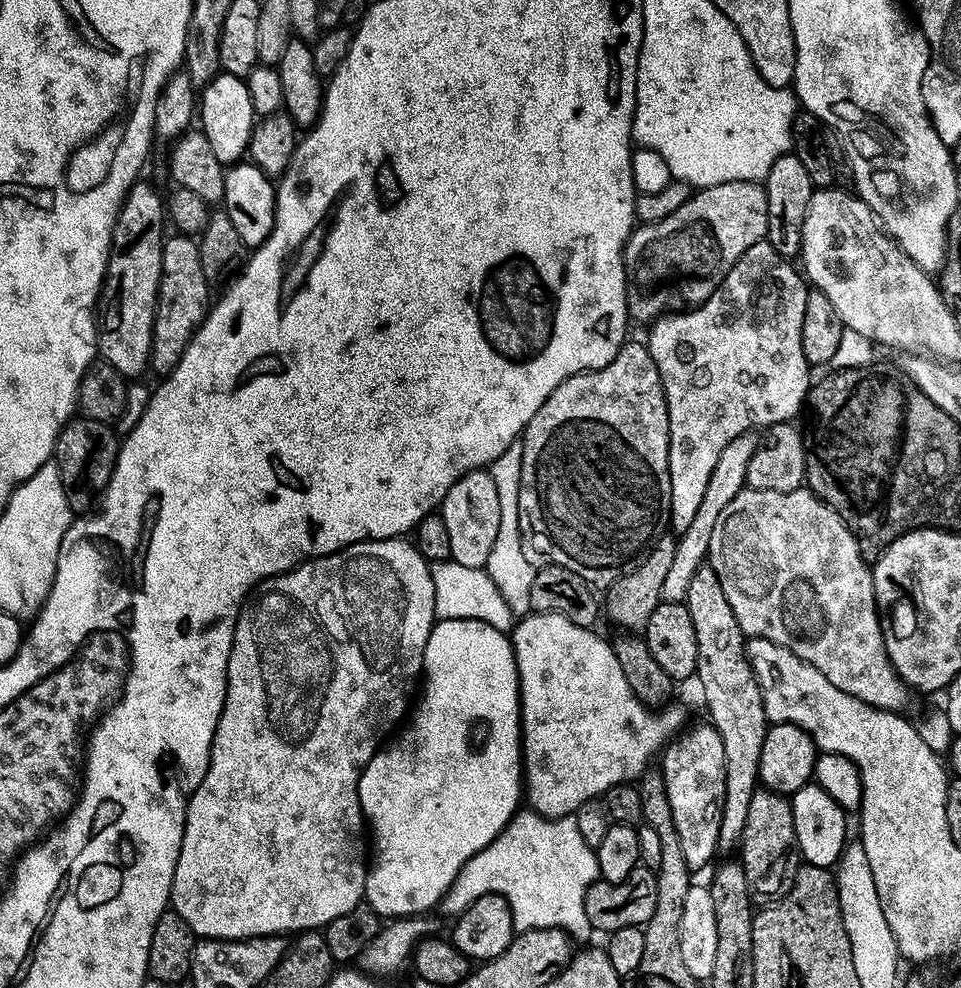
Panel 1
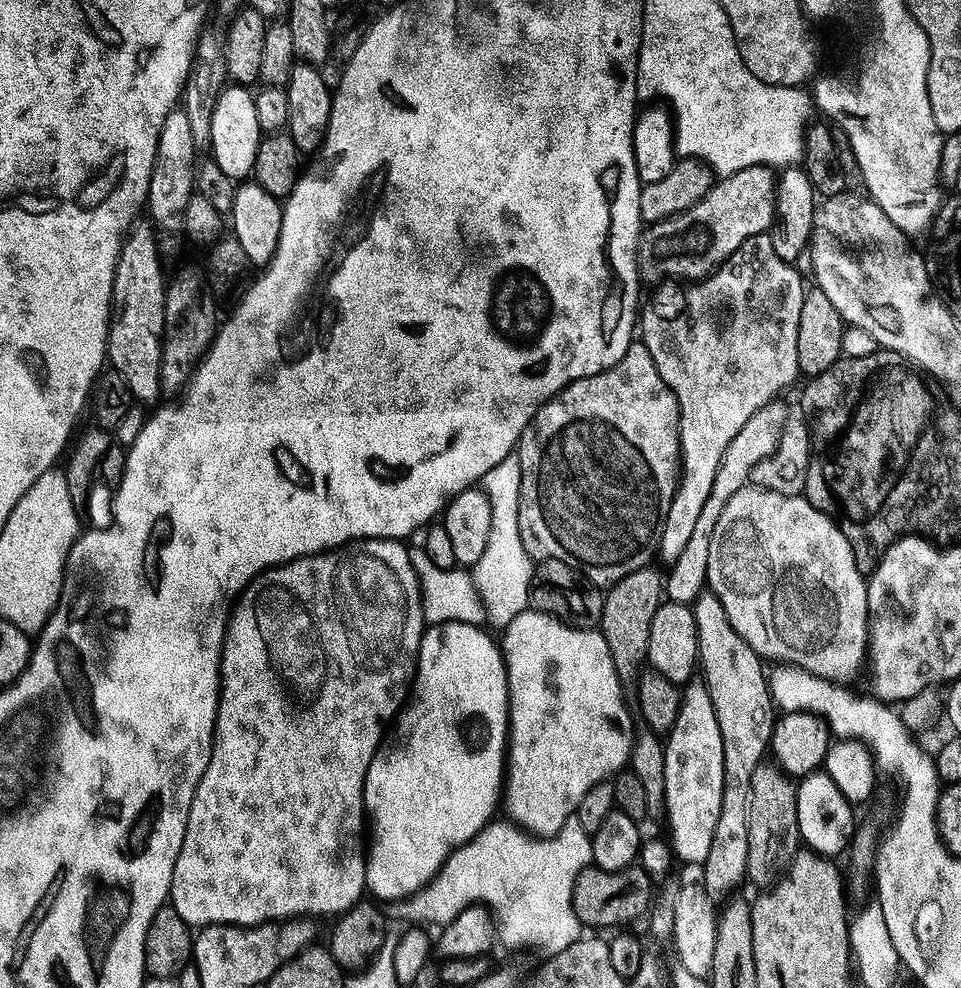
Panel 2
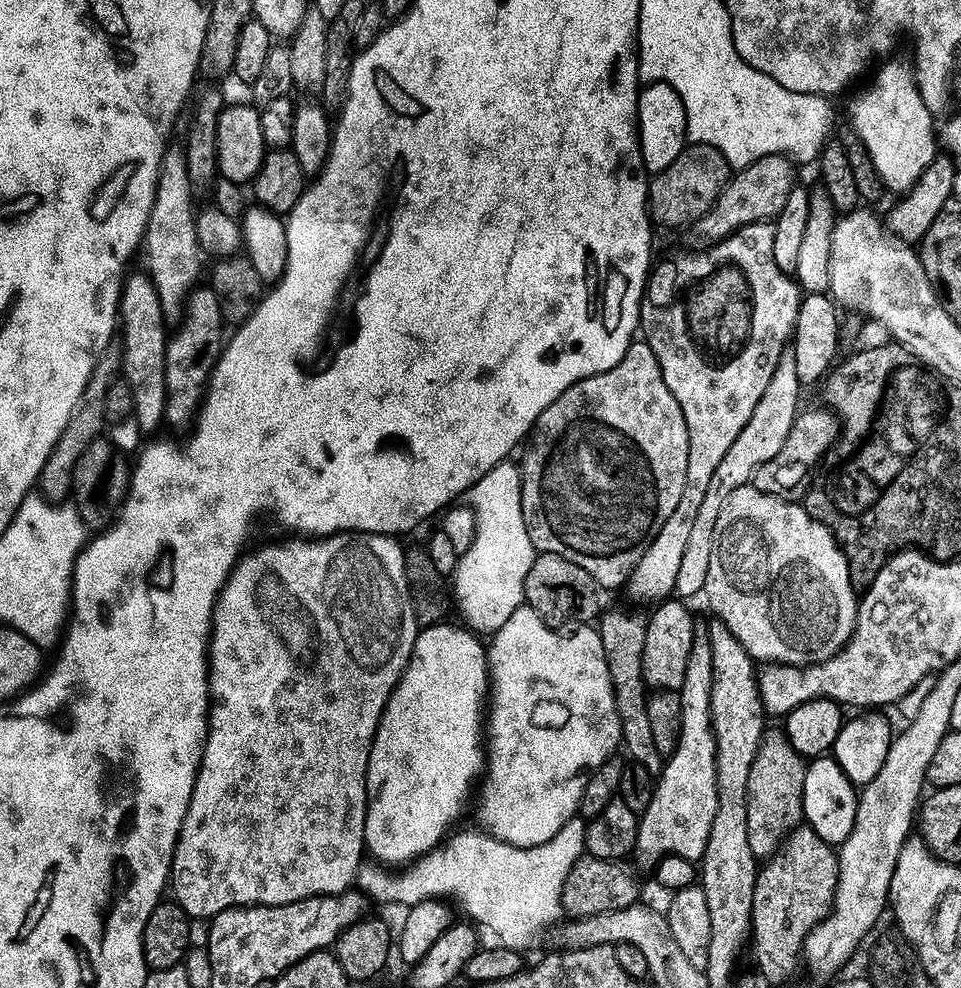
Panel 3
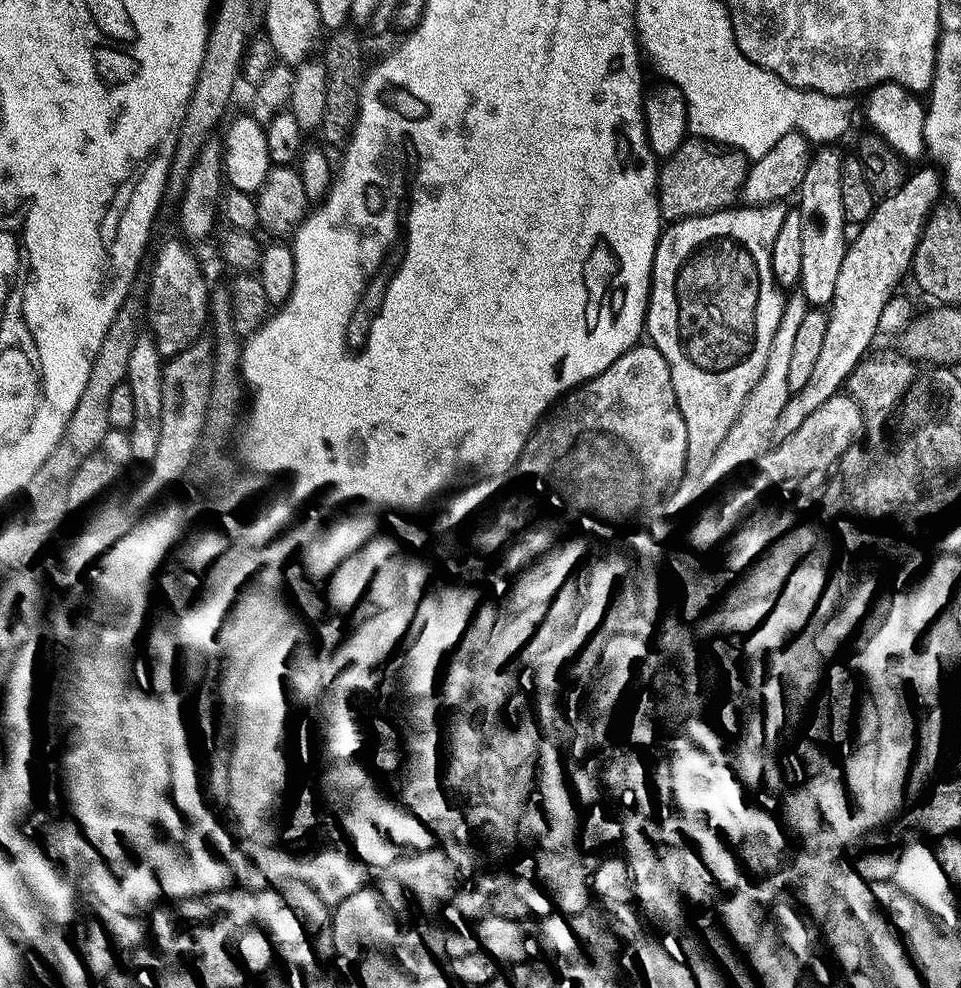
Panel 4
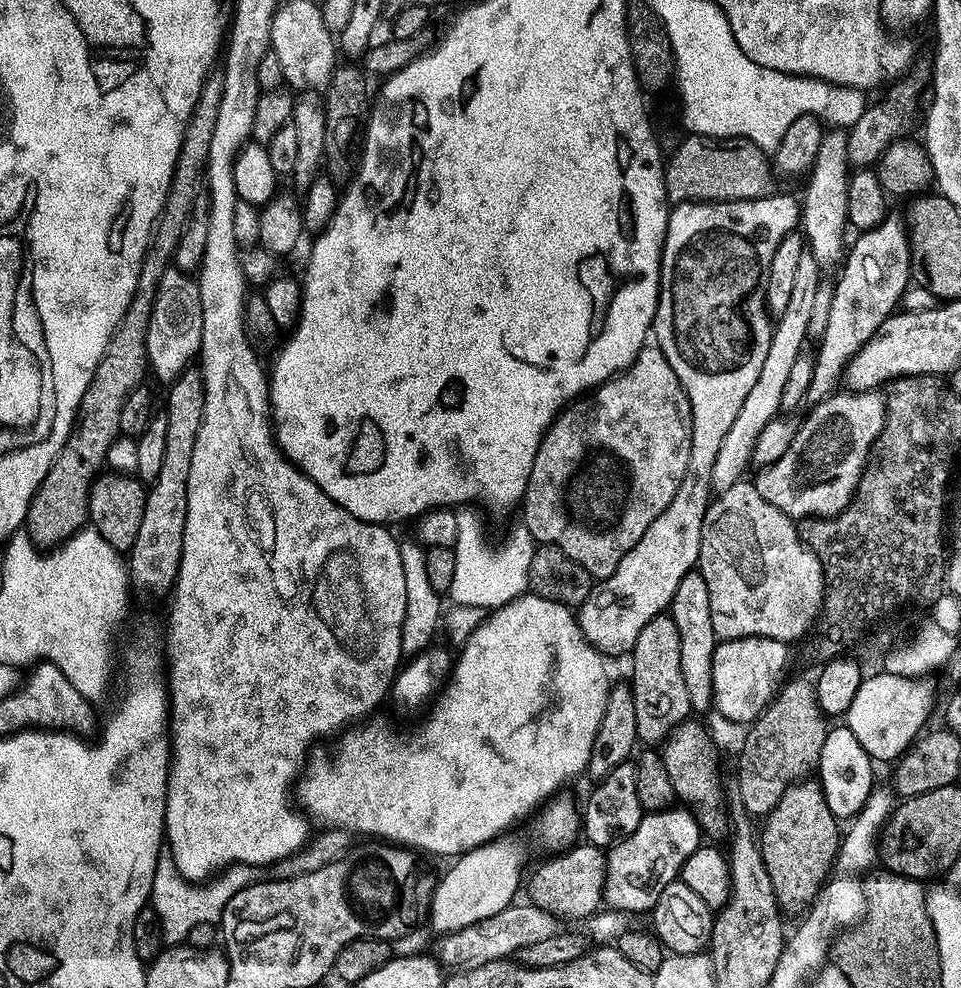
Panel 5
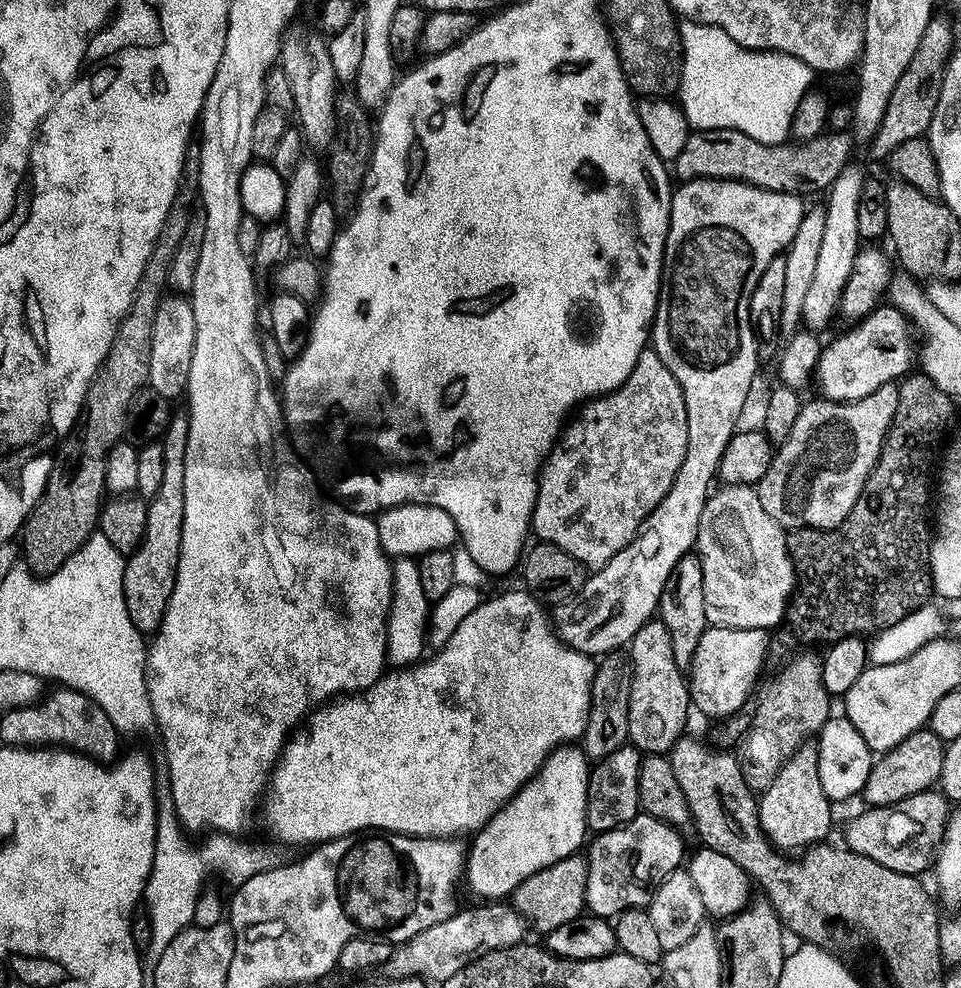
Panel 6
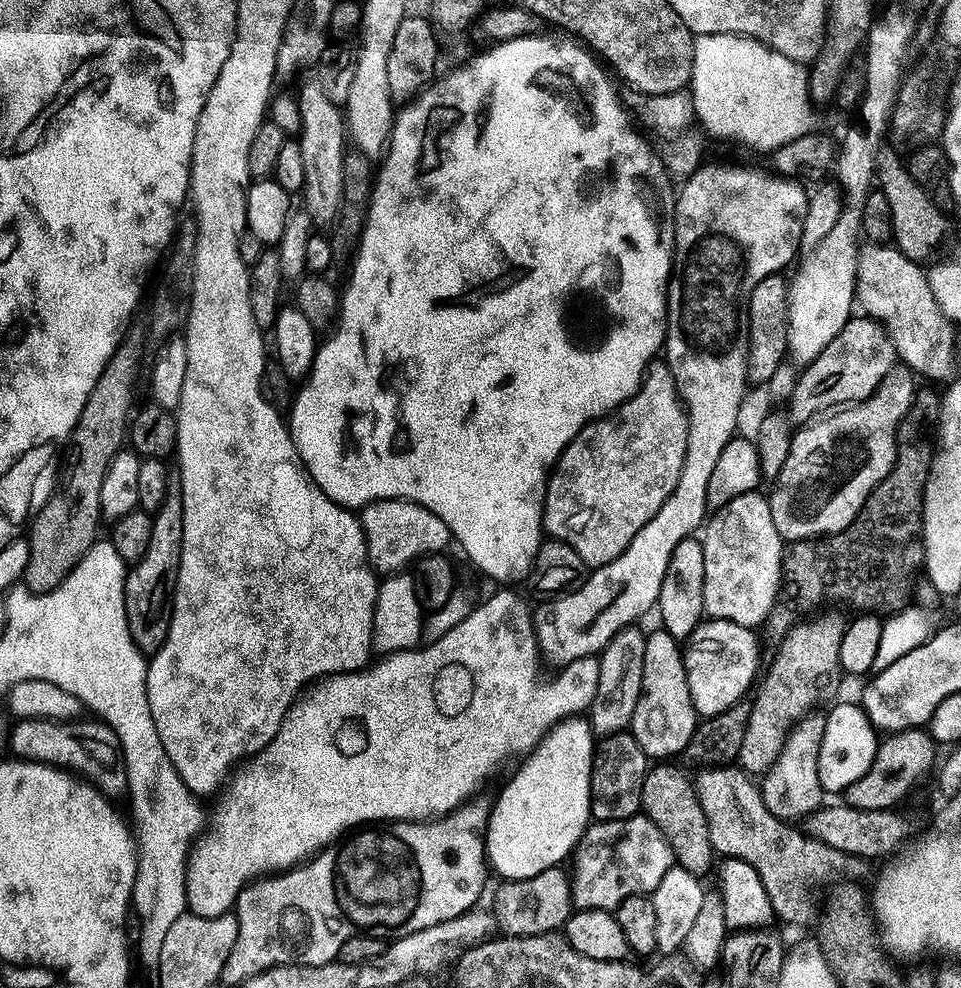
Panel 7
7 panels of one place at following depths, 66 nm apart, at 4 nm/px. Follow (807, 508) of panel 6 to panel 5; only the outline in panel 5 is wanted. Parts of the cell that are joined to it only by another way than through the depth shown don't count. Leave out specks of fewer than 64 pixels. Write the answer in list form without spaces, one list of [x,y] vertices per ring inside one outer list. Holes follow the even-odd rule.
[[[847,390],[837,391],[835,394],[826,397],[824,400],[817,404],[811,405],[807,409],[808,417],[805,415],[800,421],[800,428],[797,430],[797,434],[794,436],[794,440],[790,443],[790,446],[786,449],[786,454],[782,455],[782,458],[778,458],[776,462],[768,467],[761,467],[754,477],[754,483],[758,494],[762,494],[762,498],[766,498],[766,502],[770,502],[770,506],[774,506],[782,514],[786,514],[789,520],[793,522],[801,522],[807,516],[832,516],[830,518],[839,517],[840,513],[852,503],[856,488],[860,485],[860,477],[863,476],[865,468],[868,467],[868,461],[872,455],[872,447],[876,445],[876,440],[882,434],[884,429],[884,420],[888,417],[888,402],[885,393],[880,390],[869,390],[866,392],[849,392]]]

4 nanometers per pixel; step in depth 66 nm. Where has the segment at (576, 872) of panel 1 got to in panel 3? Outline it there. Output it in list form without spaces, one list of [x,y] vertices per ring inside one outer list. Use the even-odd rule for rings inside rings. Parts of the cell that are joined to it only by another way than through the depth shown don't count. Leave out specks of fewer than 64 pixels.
[[[575,816],[550,842],[530,848],[514,847],[480,830],[453,833],[413,861],[404,874],[389,878],[365,863],[356,876],[356,886],[382,904],[411,906],[454,896],[462,909],[496,934],[503,947],[524,952],[538,945],[544,932],[563,917],[561,890],[569,871],[585,853],[586,828],[585,821]]]

